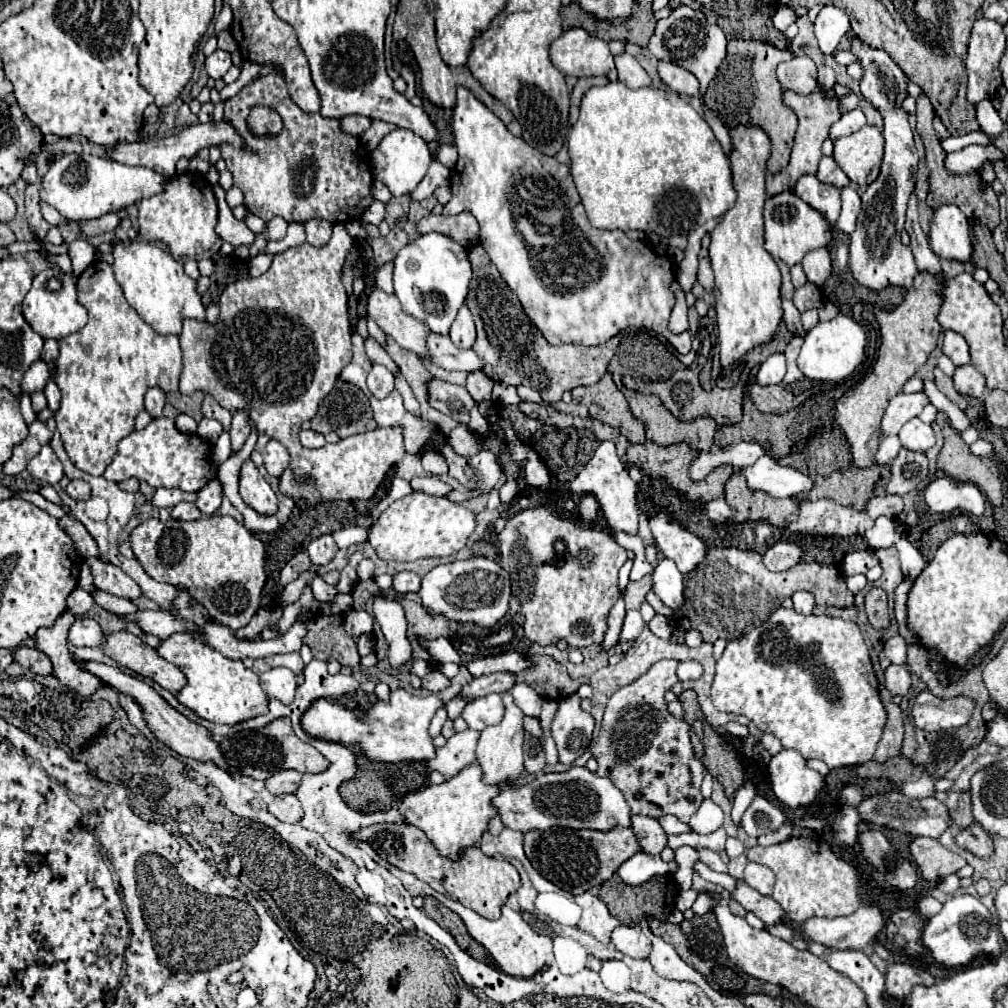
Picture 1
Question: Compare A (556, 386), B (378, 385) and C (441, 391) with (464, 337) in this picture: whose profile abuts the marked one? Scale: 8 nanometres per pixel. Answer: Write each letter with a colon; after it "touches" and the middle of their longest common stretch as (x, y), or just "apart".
A: touches (474, 323)
B: apart
C: apart

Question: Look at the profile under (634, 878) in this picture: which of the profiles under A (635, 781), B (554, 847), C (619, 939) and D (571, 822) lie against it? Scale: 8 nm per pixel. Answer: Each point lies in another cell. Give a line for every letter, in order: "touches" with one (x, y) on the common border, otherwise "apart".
A: apart
B: touches (626, 860)
C: apart
D: apart

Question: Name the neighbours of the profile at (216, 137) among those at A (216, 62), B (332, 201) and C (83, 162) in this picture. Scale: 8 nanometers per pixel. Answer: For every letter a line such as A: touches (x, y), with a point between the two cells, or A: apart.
A: apart
B: touches (238, 133)
C: touches (139, 166)

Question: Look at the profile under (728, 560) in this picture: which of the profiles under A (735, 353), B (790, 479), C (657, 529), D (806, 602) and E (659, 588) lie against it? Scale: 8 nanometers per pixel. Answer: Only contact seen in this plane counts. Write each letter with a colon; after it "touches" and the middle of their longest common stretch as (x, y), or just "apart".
A: apart
B: apart
C: touches (698, 564)
D: touches (806, 591)
E: touches (664, 604)

